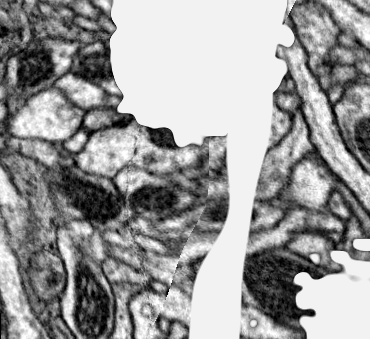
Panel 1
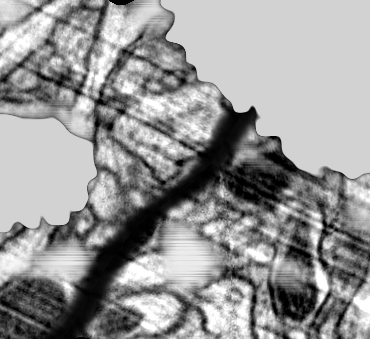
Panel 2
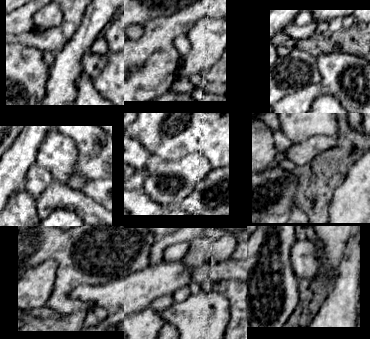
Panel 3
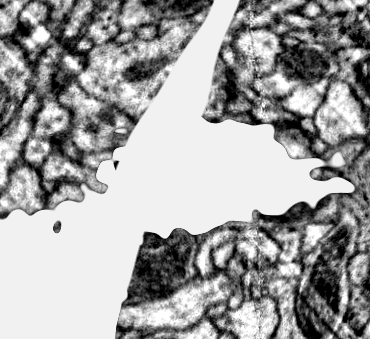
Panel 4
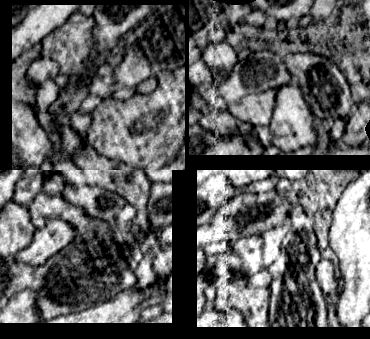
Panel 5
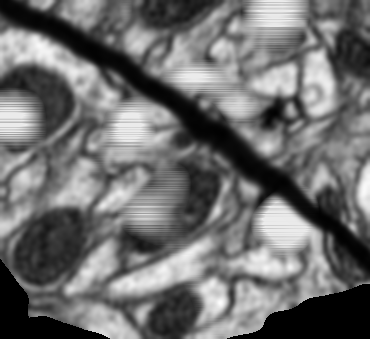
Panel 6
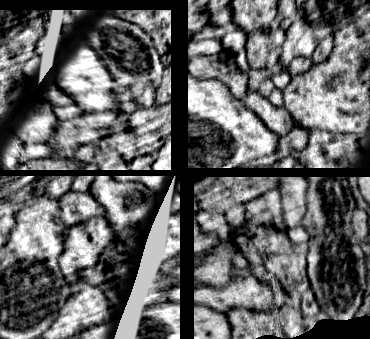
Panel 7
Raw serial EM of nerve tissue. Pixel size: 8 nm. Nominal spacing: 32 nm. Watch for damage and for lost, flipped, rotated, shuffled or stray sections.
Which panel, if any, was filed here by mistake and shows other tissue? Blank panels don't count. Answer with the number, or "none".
none

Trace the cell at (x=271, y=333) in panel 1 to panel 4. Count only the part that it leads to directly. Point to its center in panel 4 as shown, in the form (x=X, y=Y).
(x=182, y=310)

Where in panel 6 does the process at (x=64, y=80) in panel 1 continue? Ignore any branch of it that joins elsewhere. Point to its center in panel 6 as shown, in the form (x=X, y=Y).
(x=281, y=81)

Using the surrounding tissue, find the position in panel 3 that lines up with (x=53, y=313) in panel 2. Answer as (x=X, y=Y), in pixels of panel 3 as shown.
(x=30, y=248)

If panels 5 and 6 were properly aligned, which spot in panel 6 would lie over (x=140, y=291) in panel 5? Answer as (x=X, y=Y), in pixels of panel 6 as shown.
(x=226, y=226)

